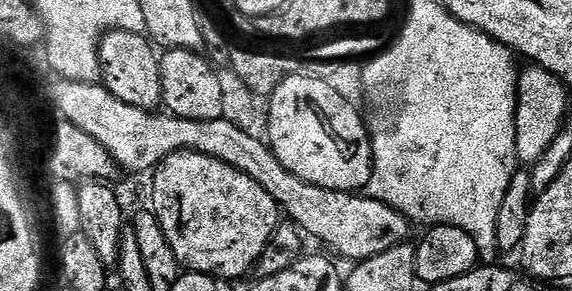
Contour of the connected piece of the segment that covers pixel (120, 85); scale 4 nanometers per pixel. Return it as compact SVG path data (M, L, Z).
M110 30L101 40L99 60L100 81L109 89L111 96L123 100L123 104L129 104L131 108L140 110L156 111L162 105L161 60L154 43L145 34Z

